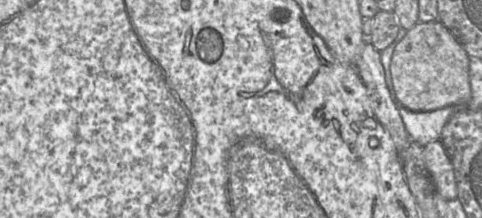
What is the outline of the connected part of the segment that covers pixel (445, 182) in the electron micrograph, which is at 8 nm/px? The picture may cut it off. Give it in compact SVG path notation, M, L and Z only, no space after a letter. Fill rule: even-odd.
M440 140L424 146L424 161L436 194L449 200L457 199L454 168Z

